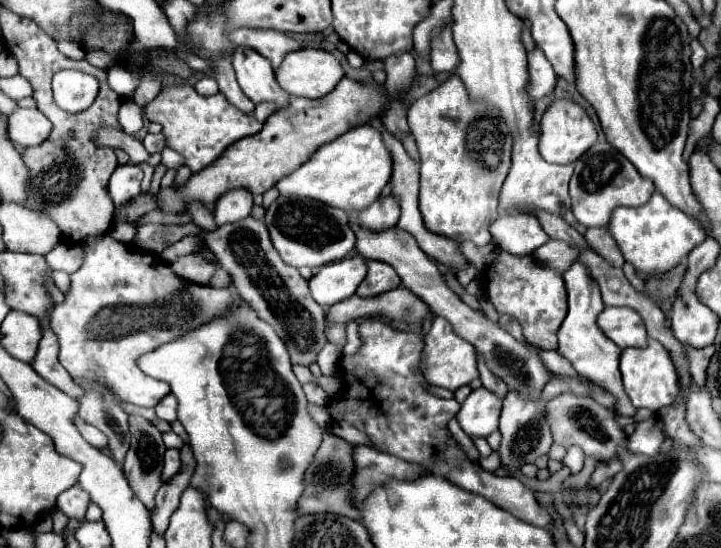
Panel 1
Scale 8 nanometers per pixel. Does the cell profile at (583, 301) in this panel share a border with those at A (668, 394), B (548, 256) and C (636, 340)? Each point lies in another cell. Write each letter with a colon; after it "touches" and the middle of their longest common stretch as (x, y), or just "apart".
A: touches (622, 383)
B: touches (569, 265)
C: touches (604, 332)

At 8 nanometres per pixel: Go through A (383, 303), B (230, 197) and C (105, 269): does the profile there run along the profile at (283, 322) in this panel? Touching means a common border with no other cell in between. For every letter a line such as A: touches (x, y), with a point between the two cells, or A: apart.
A: touches (325, 317)
B: touches (234, 221)
C: touches (235, 289)

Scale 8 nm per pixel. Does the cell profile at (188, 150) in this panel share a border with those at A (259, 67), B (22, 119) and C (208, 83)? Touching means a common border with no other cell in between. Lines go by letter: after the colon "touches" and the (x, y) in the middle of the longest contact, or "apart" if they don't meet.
A: touches (268, 102)
B: apart
C: touches (203, 94)

